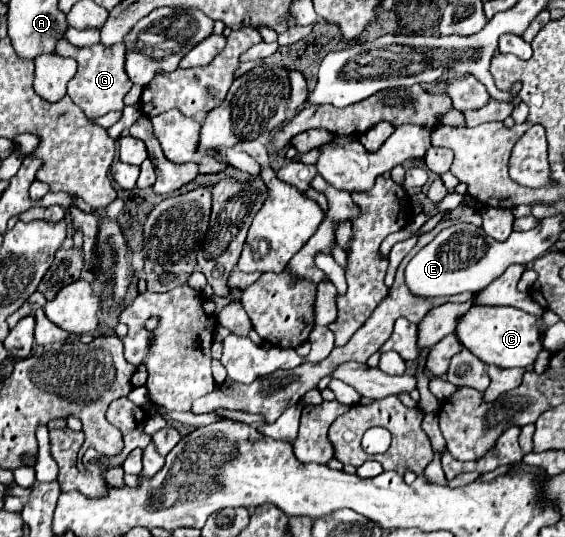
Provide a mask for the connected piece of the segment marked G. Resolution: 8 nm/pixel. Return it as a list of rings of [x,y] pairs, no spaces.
[[[58,38],[54,52],[60,56],[72,56],[78,62],[78,72],[68,82],[68,96],[88,118],[100,118],[106,112],[124,110],[122,100],[132,88],[132,82],[124,70],[124,44],[94,44],[90,48],[78,48],[72,46],[66,38]]]

